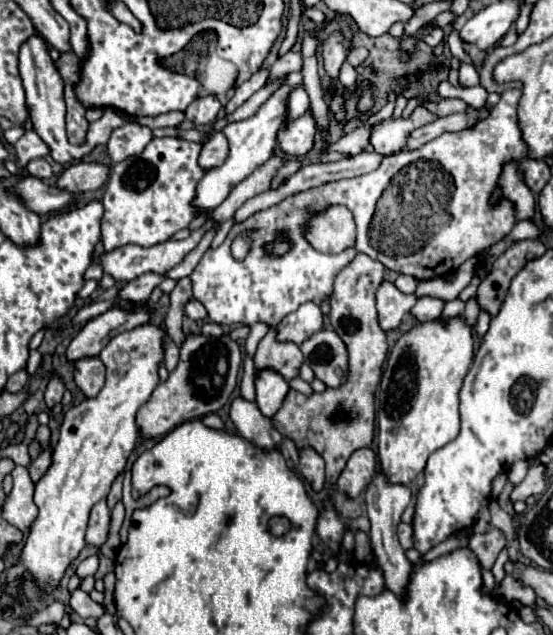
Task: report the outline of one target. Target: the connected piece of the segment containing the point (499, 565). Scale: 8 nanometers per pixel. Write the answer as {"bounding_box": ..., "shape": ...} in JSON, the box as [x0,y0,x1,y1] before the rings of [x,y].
{"bounding_box":[491,547,509,585],"shape":[[[507,547],[497,555],[497,559],[495,559],[495,563],[493,563],[493,567],[491,567],[491,573],[493,573],[493,577],[495,577],[495,583],[499,585],[501,581],[503,581],[503,577],[505,577],[505,571],[503,571],[503,565],[505,565],[505,561],[509,559],[509,555],[507,555]]]}

